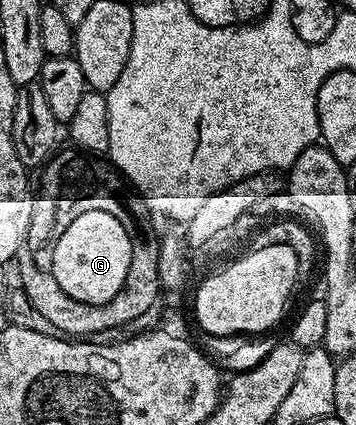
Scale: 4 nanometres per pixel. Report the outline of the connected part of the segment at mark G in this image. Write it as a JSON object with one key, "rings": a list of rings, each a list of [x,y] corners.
{"rings":[[[89,211],[58,235],[51,250],[51,261],[52,257],[52,275],[71,300],[83,305],[105,305],[115,299],[127,279],[127,267],[131,267],[133,258],[133,237],[115,215]]]}

